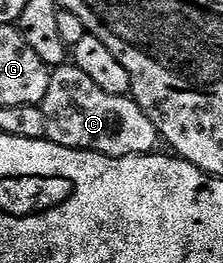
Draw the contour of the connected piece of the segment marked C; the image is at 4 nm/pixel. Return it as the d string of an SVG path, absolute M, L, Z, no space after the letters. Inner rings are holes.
M73 63L57 66L48 79L48 95L41 103L48 123L45 140L60 147L99 153L105 157L144 157L155 152L160 138L152 119L134 102L133 96L108 95L96 87Z

